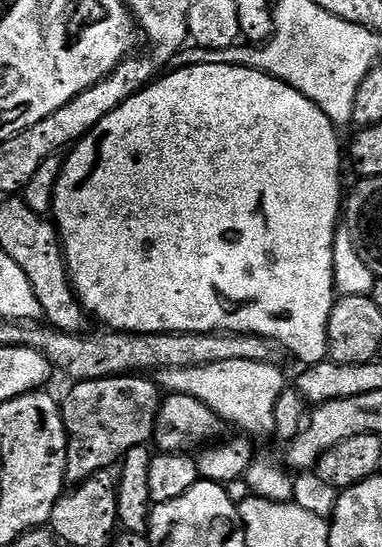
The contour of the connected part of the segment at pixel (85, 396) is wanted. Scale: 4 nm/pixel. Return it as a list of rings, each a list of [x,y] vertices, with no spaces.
[[[118,376],[76,383],[77,387],[69,394],[69,406],[67,402],[72,454],[69,468],[74,479],[88,478],[90,474],[120,463],[127,451],[146,445],[154,437],[163,393],[162,387],[157,387],[149,378],[152,377]]]

